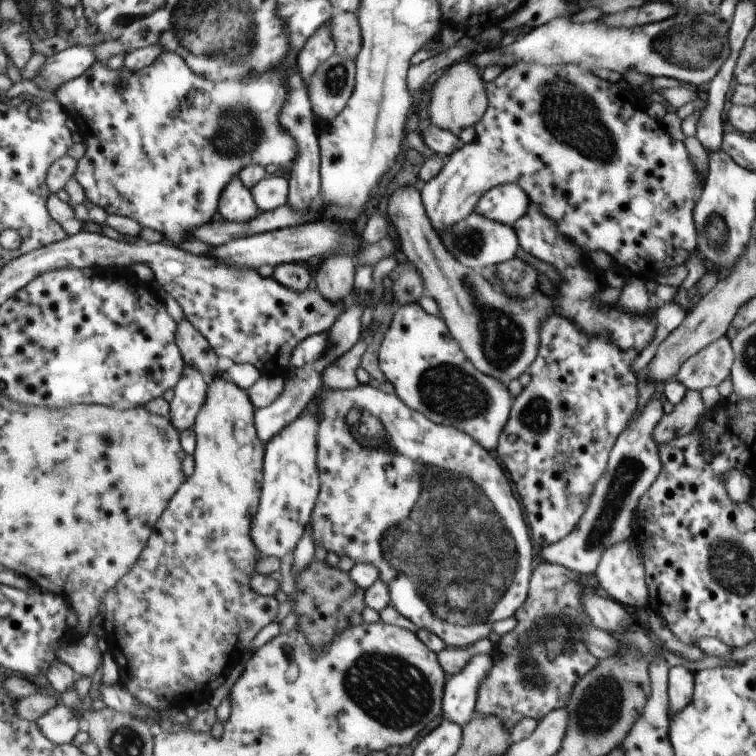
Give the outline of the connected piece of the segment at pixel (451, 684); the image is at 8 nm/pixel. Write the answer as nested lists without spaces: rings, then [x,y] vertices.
[[[476,654],[460,674],[447,677],[444,689],[444,718],[461,727],[466,726],[475,714],[476,699],[482,680],[488,676],[493,665],[493,655]]]

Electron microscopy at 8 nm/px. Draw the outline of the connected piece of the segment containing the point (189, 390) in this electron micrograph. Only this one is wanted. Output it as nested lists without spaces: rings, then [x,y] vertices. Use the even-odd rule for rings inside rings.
[[[192,364],[186,366],[184,376],[174,389],[175,396],[170,402],[170,416],[180,430],[194,429],[198,416],[208,402],[208,388],[210,388],[204,372],[194,368]]]

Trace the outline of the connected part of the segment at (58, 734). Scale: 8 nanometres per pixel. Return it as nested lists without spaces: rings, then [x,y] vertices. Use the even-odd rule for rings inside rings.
[[[63,704],[56,706],[44,718],[37,720],[40,728],[46,732],[56,744],[72,744],[80,732],[80,719],[73,710]]]

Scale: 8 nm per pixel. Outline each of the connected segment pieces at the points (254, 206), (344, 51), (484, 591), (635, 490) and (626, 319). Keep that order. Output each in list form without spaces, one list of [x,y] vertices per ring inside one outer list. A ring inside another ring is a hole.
[[[238,176],[226,186],[221,201],[221,214],[232,222],[250,222],[258,218],[260,206],[255,199],[253,189],[248,188]]]
[[[337,11],[332,22],[332,36],[336,38],[337,54],[356,60],[363,49],[362,24],[357,13]]]
[[[358,384],[356,388],[334,389],[327,385],[320,390],[320,430],[319,438],[319,470],[322,482],[322,492],[318,498],[313,514],[313,539],[318,546],[324,546],[327,551],[339,556],[349,556],[356,563],[370,562],[378,568],[379,578],[388,584],[390,605],[399,610],[402,616],[411,620],[419,629],[434,632],[451,647],[468,647],[492,632],[494,622],[513,617],[527,602],[528,582],[534,562],[534,546],[530,540],[530,532],[522,514],[522,506],[512,492],[512,484],[504,472],[504,468],[496,462],[496,458],[486,452],[486,448],[475,441],[471,435],[451,426],[428,420],[427,415],[412,410],[399,397],[388,394],[376,386]]]
[[[652,395],[640,416],[632,420],[630,426],[616,439],[606,470],[596,482],[586,512],[582,514],[576,528],[562,540],[541,548],[541,556],[546,562],[565,566],[580,575],[594,574],[604,551],[622,540],[631,539],[640,496],[648,492],[662,468],[652,432],[663,415],[663,404]]]
[[[536,203],[528,206],[528,212],[513,224],[514,230],[519,240],[519,248],[523,253],[543,260],[546,264],[552,264],[554,270],[560,274],[560,284],[546,285],[546,291],[554,299],[554,313],[561,317],[568,318],[576,326],[580,326],[587,334],[602,334],[608,336],[610,342],[614,342],[620,350],[638,350],[642,352],[644,346],[652,341],[656,335],[657,321],[654,316],[654,309],[650,307],[650,312],[642,318],[634,318],[632,314],[626,314],[624,310],[614,308],[614,305],[598,304],[594,300],[594,294],[600,290],[598,274],[596,270],[588,268],[586,262],[582,260],[582,250],[579,245],[568,240],[556,226],[556,222],[548,218],[540,208],[536,208]]]

